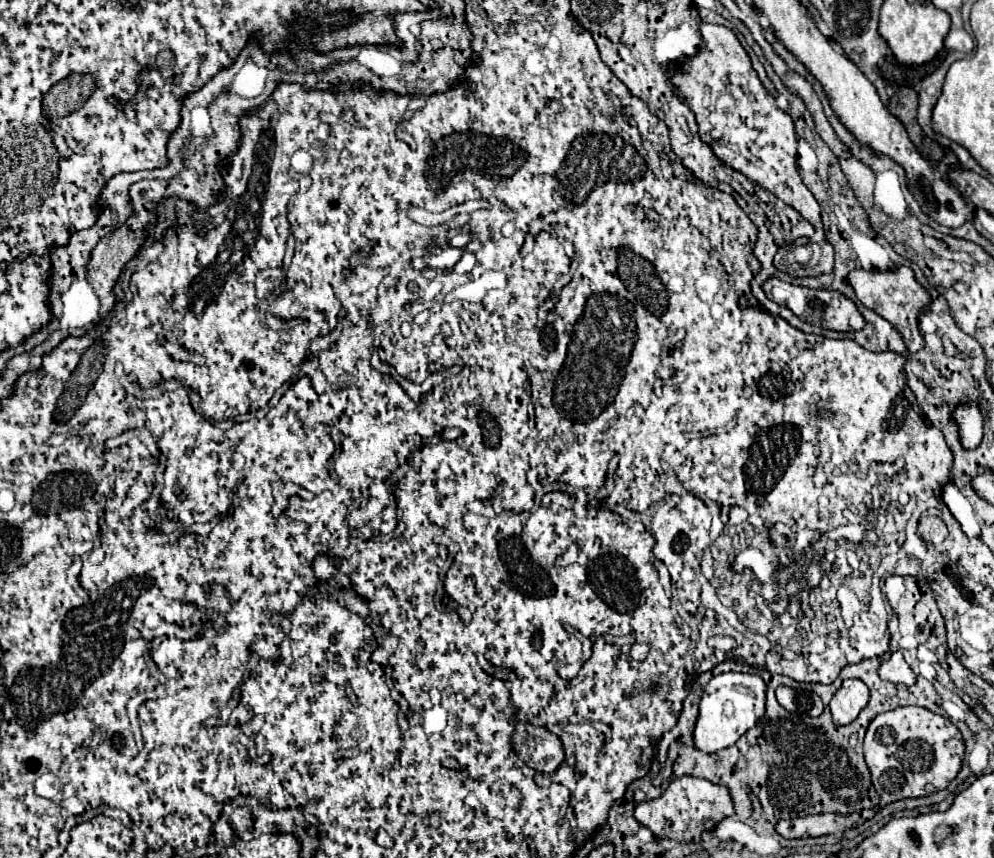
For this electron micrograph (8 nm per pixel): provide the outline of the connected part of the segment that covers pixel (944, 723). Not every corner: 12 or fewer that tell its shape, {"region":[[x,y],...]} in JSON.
{"region":[[923,707],[877,715],[865,761],[879,807],[945,789],[965,743]]}

